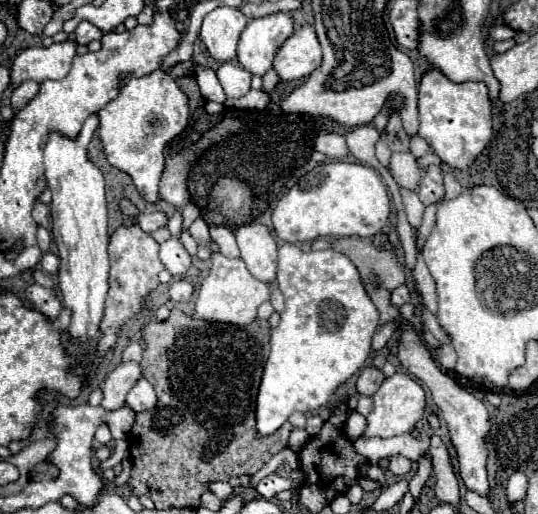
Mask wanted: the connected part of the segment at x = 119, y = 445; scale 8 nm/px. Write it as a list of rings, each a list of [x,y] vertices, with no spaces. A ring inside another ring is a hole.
[[[126,439],[116,440],[112,455],[107,460],[101,462],[101,469],[114,468],[117,464],[121,463],[124,458],[130,455],[129,447],[129,442]]]

